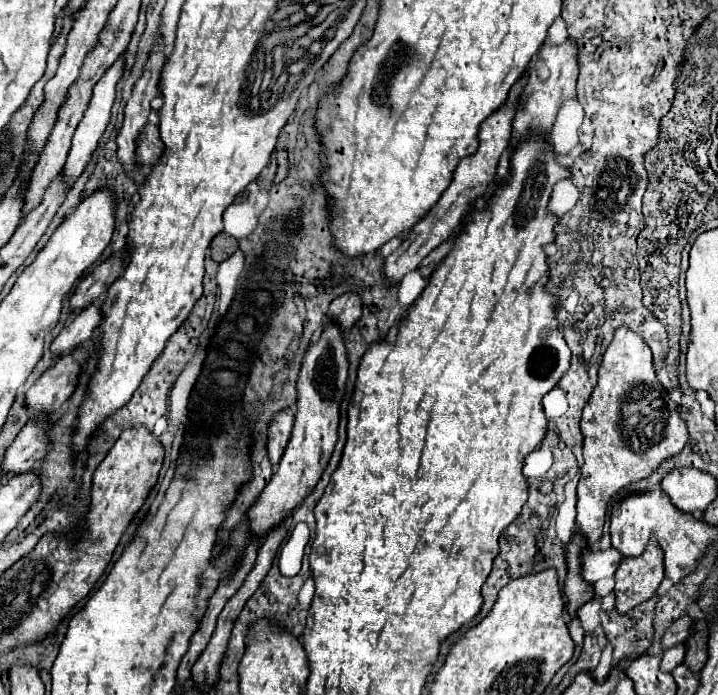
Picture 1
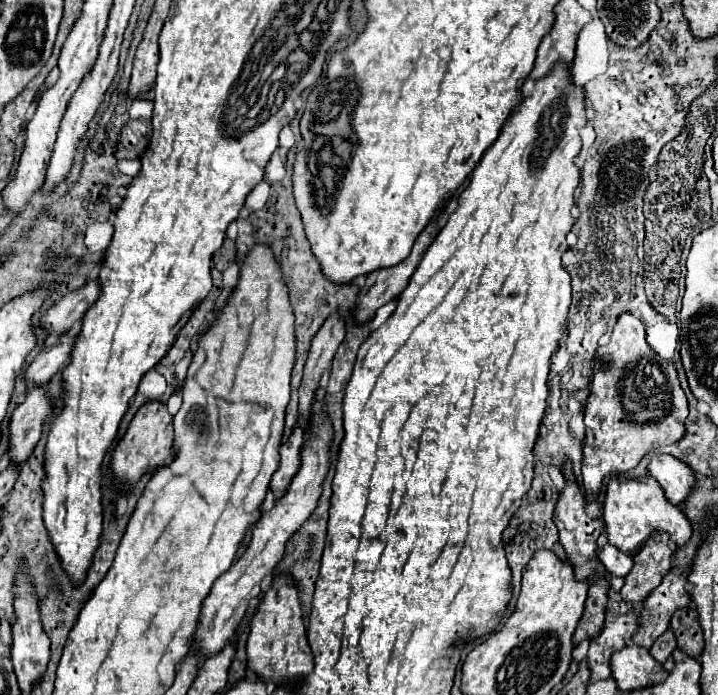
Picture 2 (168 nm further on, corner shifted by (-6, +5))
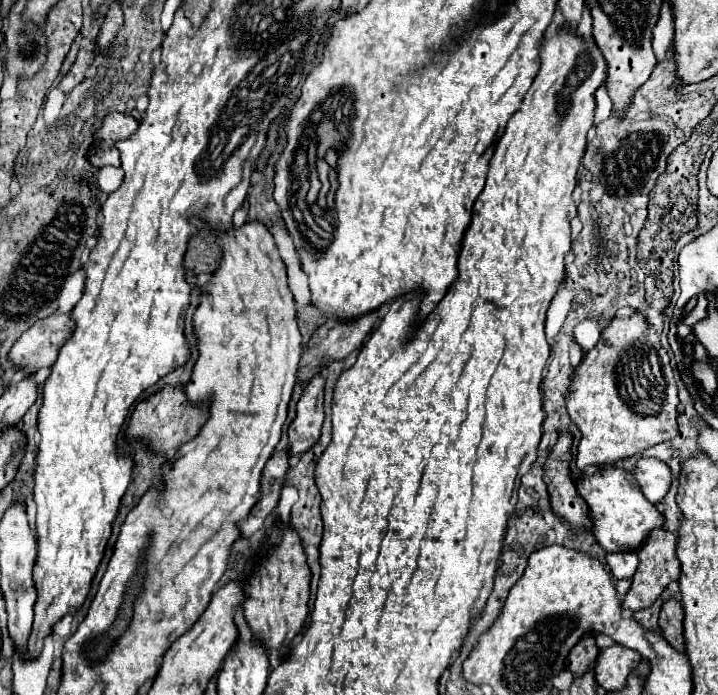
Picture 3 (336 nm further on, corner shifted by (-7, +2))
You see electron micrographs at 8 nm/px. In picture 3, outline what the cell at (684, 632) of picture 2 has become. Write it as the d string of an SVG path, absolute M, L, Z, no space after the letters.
M677 598L667 600L661 606L659 626L665 640L679 652L683 652L683 606Z

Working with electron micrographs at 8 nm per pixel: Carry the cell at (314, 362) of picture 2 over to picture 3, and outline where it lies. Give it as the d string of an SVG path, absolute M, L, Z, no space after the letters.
M323 374L305 386L297 404L297 418L289 426L289 454L303 454L319 440L323 424L323 386Z

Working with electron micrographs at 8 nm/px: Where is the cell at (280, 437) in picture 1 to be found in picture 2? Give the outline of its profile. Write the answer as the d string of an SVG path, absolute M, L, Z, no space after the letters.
M296 425L290 439L280 447L280 463L278 463L278 469L270 481L270 489L274 493L274 499L278 499L286 491L288 483L296 475L296 471L300 467L300 449L302 449L304 439L306 439L304 429L300 425Z

